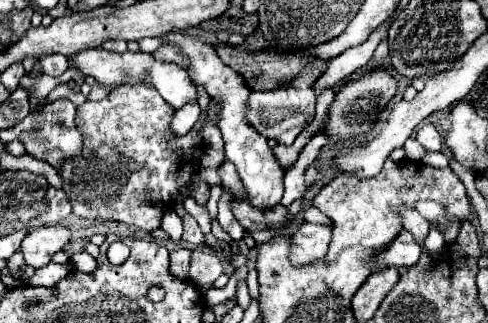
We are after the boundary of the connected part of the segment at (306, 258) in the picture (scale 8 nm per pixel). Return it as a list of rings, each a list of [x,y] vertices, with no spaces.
[[[303,223],[291,243],[291,261],[295,267],[309,265],[313,261],[321,261],[327,255],[331,243],[331,227]]]

